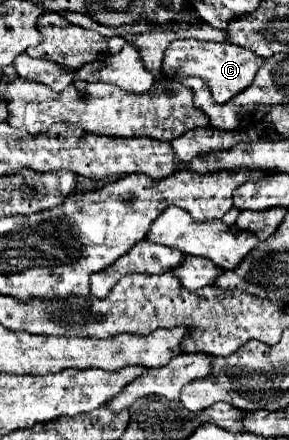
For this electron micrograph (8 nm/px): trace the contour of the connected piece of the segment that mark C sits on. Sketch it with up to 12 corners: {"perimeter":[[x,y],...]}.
{"perimeter":[[177,39],[161,71],[175,81],[199,75],[225,103],[263,65],[229,41]]}

